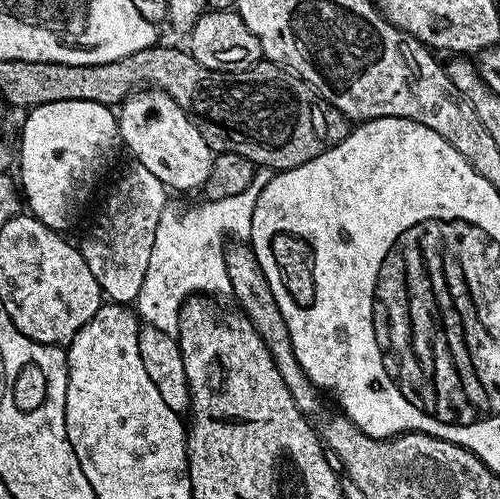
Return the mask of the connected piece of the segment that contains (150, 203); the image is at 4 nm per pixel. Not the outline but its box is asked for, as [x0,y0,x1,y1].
[78,163,170,305]

